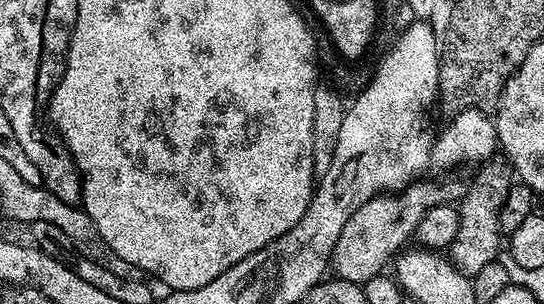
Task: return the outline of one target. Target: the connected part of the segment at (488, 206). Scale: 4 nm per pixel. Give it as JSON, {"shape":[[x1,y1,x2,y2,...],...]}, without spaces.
{"shape":[[497,156,480,167,477,180,470,186,459,202,459,232,451,247,452,265,466,275,472,276,483,268,483,264,498,261,503,250,503,235,499,228,499,208,509,189,515,184,513,167,504,157]]}

